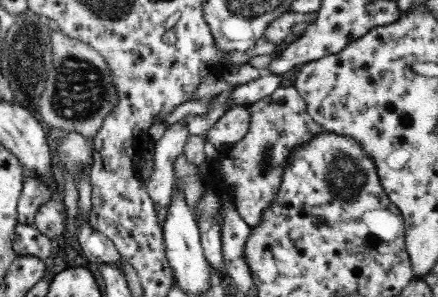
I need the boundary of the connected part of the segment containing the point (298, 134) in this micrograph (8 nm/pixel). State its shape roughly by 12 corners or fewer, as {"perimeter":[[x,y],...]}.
{"perimeter":[[294,86],[251,107],[221,158],[235,209],[259,227],[291,154],[321,136]]}

